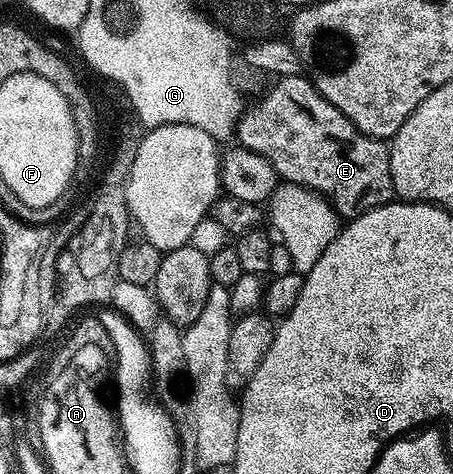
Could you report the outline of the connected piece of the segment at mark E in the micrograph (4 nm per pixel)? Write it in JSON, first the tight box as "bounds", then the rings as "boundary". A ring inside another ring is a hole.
{"bounds":[237,76,395,219],"boundary":[[[306,76],[280,77],[274,83],[276,85],[256,105],[248,104],[242,110],[242,116],[237,122],[238,144],[242,148],[263,156],[284,182],[318,193],[343,219],[360,217],[365,211],[378,205],[386,205],[395,197],[389,167],[391,151],[380,138],[357,131],[357,127],[353,127],[353,123],[349,123],[349,119],[345,119],[345,115],[341,115],[341,111],[337,111],[333,103],[326,101],[315,90]]]}

